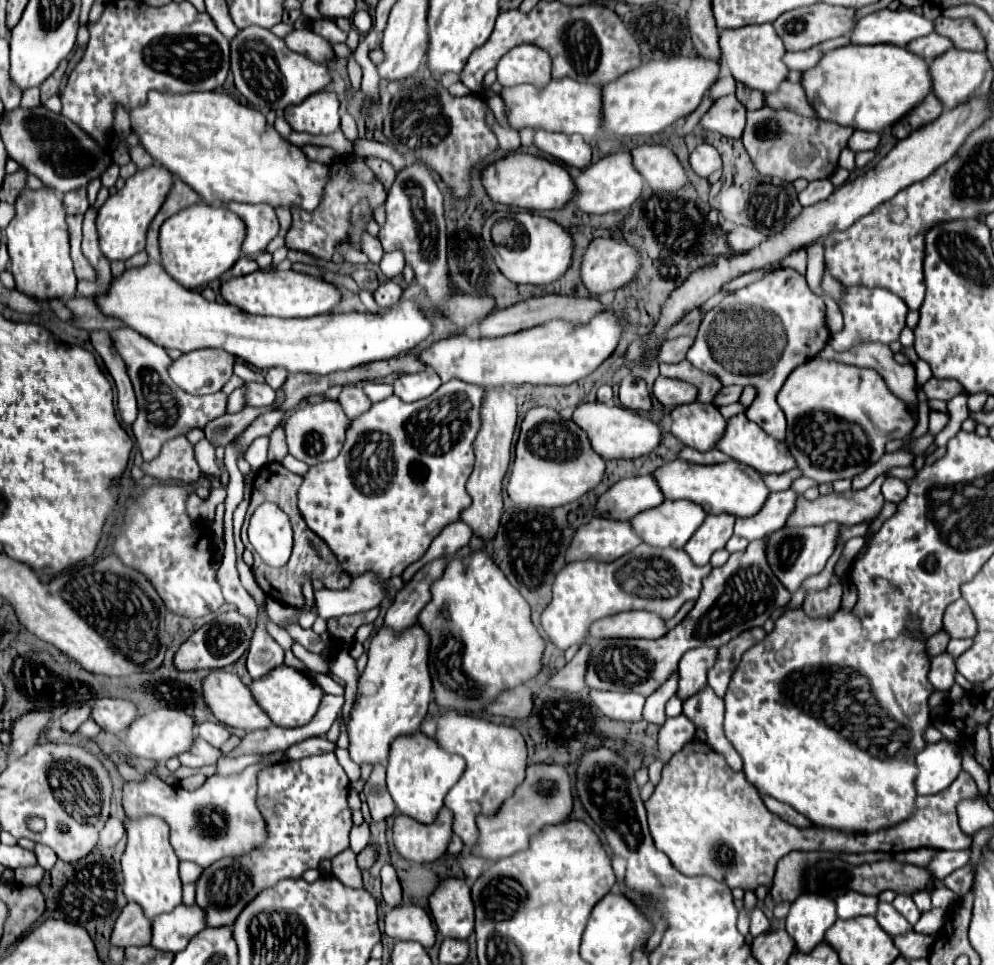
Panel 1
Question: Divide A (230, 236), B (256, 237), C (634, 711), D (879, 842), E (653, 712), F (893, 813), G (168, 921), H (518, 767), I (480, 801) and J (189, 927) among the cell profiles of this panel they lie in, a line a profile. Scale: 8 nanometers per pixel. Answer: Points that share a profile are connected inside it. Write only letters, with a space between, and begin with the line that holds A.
A
B
C
D
E
F
G J
H I

